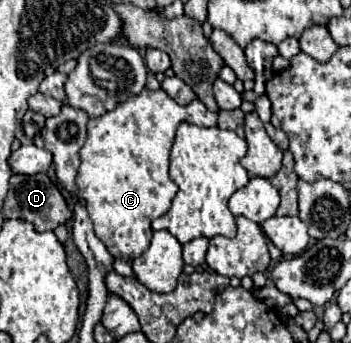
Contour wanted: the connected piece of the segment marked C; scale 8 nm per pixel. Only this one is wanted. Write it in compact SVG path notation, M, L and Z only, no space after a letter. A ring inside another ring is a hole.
M144 89L138 97L120 103L114 111L88 121L88 137L80 151L82 165L76 179L78 195L86 201L98 239L116 259L130 261L142 255L150 245L150 223L170 209L178 185L168 177L168 157L176 127L182 121L214 127L218 113L208 111L198 99L182 107L162 89Z

